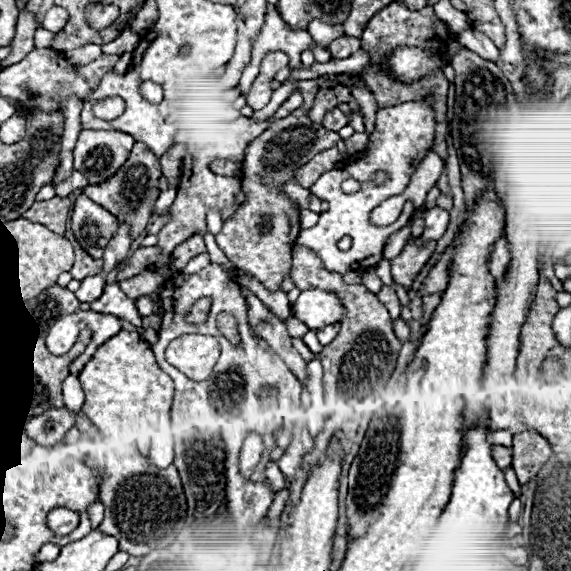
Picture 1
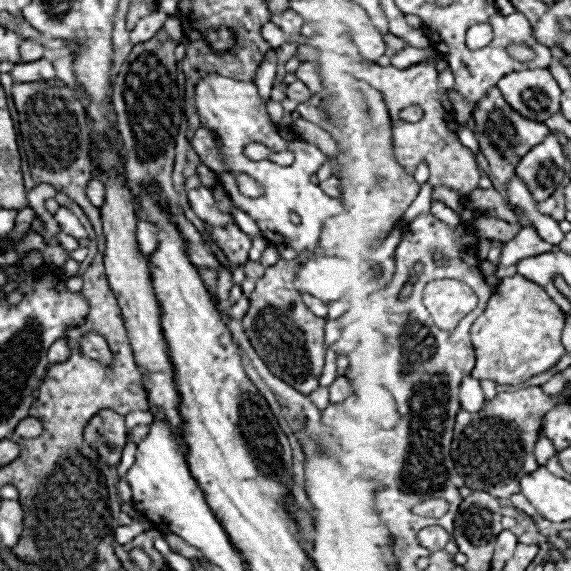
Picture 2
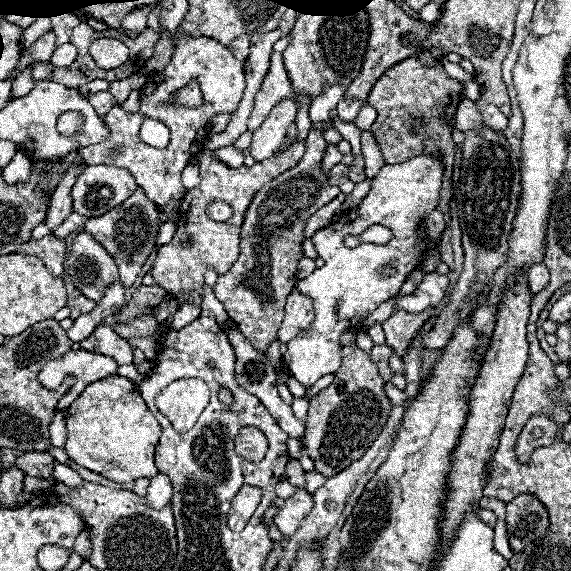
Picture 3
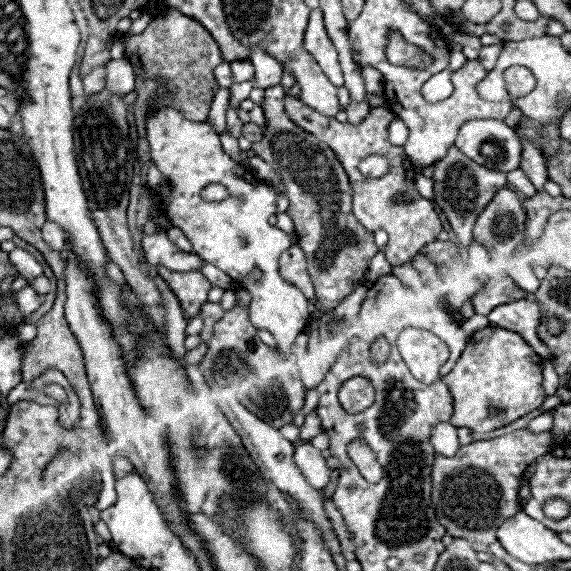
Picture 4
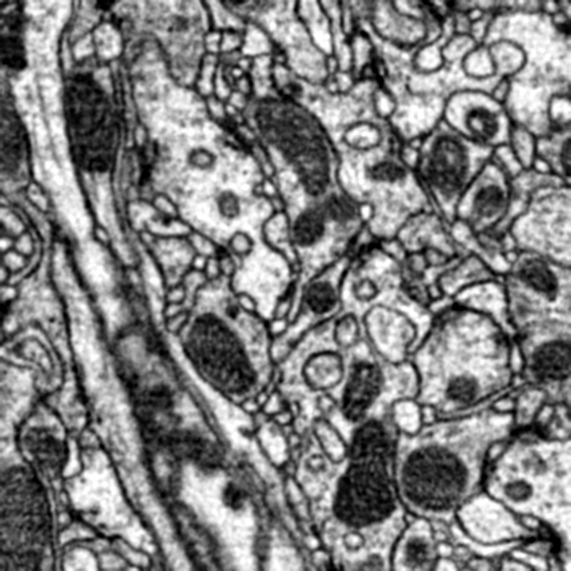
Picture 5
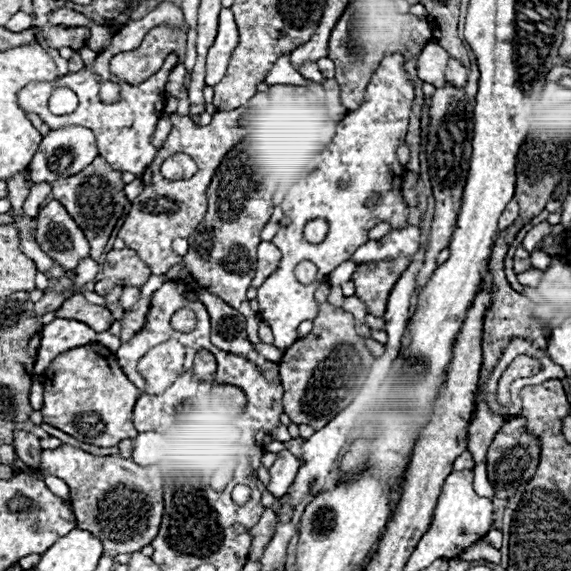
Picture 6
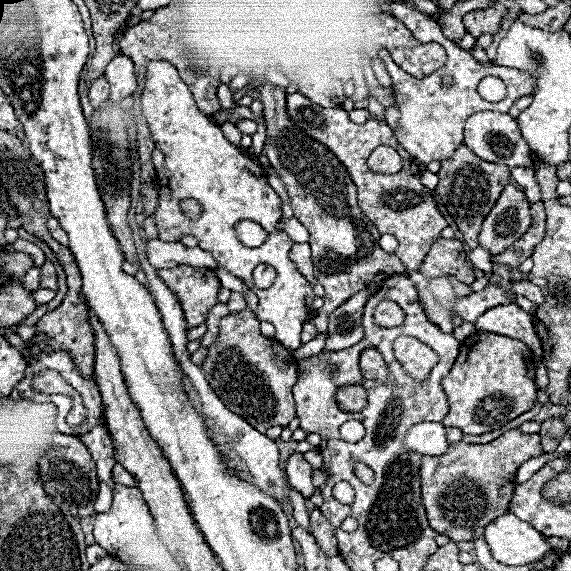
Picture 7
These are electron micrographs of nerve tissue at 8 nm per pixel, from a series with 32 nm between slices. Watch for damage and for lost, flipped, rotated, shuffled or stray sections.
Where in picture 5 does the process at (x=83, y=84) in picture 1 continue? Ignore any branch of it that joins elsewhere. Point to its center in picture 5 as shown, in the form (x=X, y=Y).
(x=557, y=60)

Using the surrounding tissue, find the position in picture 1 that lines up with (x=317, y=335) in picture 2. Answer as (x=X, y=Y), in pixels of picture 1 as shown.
(x=328, y=364)

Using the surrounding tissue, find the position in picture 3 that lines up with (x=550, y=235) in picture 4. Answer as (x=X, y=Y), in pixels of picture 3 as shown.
(x=43, y=277)

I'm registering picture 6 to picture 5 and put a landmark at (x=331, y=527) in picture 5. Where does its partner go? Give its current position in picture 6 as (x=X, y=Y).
(x=227, y=558)

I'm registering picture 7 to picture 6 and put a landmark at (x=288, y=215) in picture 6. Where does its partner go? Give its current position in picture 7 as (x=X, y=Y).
(x=277, y=216)

